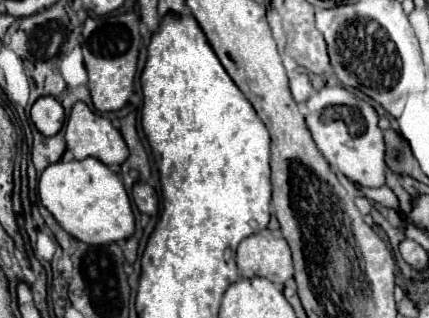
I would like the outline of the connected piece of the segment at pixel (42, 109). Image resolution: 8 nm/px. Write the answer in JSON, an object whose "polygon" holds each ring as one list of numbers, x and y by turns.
{"polygon":[[40,97,30,111,30,117,34,121,34,125,38,127,38,131,46,137,56,135,62,125,64,125,64,109,60,105,60,101,56,97]]}

